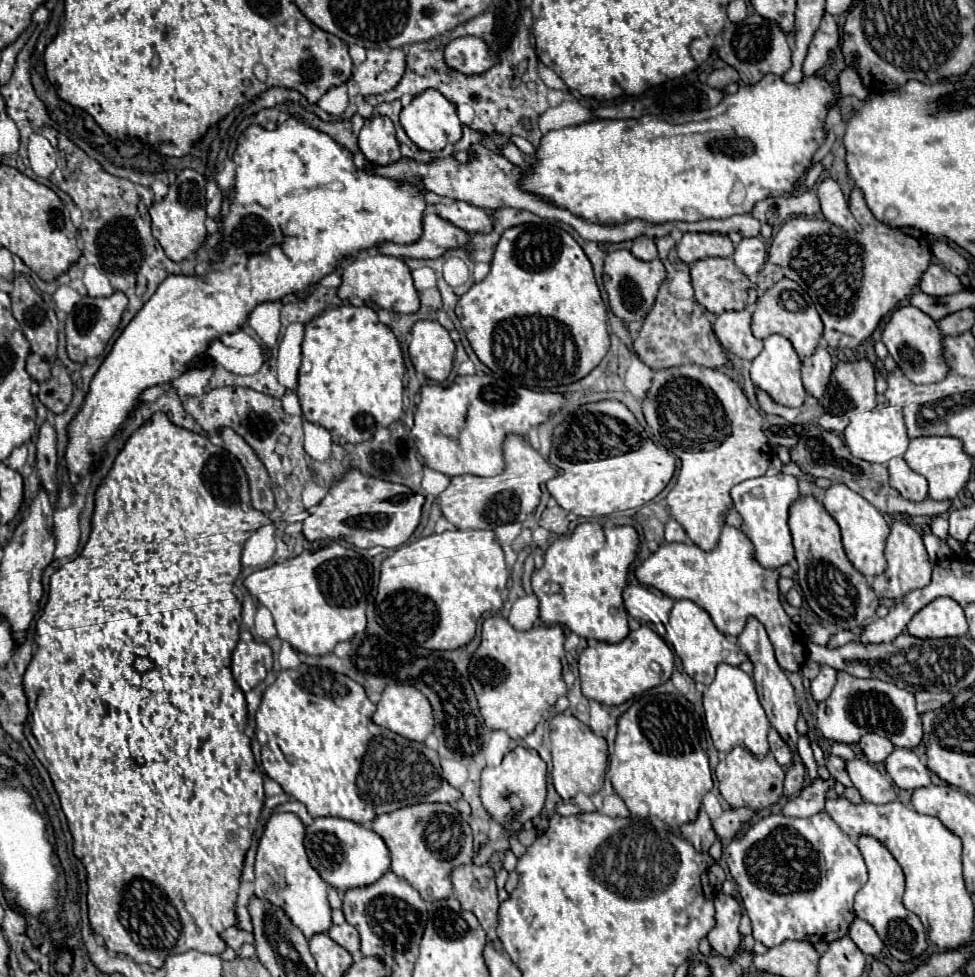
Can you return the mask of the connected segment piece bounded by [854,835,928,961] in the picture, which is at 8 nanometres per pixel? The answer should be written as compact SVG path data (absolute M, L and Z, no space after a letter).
M860 835L856 843L858 843L858 849L866 861L866 867L868 867L868 881L856 893L856 901L854 901L856 915L860 919L868 921L876 929L876 933L884 941L886 949L898 961L908 961L912 957L920 957L928 947L926 933L924 933L920 919L912 911L908 911L902 903L904 873L902 873L900 863L894 859L894 855L878 839L874 839L870 835Z

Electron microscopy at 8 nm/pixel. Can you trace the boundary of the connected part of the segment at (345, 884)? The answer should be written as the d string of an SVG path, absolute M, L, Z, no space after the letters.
M336 817L314 819L314 823L306 827L304 845L312 867L318 869L324 881L336 887L338 891L370 885L390 869L390 855L384 839L376 831L348 819L336 819Z

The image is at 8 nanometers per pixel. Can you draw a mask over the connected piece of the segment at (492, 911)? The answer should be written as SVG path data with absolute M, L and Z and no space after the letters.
M460 865L460 869L452 871L454 897L460 901L464 911L472 911L482 929L486 931L486 939L490 943L496 941L496 911L498 911L498 893L496 893L496 877L488 865Z

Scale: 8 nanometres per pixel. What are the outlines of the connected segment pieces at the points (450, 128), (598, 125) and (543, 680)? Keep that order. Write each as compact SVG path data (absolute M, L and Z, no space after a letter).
M426 89L424 93L416 95L414 101L402 109L400 113L400 125L404 127L406 135L424 151L428 153L438 153L442 151L448 143L456 143L462 137L462 123L456 115L454 103L450 103L440 91L436 89Z
M768 73L764 75L756 85L744 85L740 87L736 93L726 95L722 99L722 103L714 109L710 109L708 113L702 115L702 119L688 119L684 123L668 123L664 121L664 117L656 117L656 115L644 115L640 119L616 119L616 121L590 121L590 123L582 123L576 127L564 127L558 131L550 131L542 137L542 143L538 147L536 153L536 161L532 163L530 173L526 173L522 185L524 189L554 201L558 207L566 207L576 215L582 215L588 221L594 223L626 223L628 219L642 219L642 221L650 221L650 223L668 223L668 221L700 221L704 219L726 219L732 215L740 215L740 213L750 213L756 201L762 201L768 195L790 195L794 185L800 181L802 173L806 173L806 169L812 165L812 157L814 153L820 149L820 145L826 139L826 131L824 131L824 119L828 113L828 107L834 99L834 87L824 79L824 77L804 77L800 83L786 83L782 77Z
M488 617L482 625L482 643L478 651L472 655L472 661L468 665L470 669L470 681L480 705L480 713L484 717L484 723L490 729L502 729L506 731L514 741L520 737L524 739L528 733L534 731L538 721L544 717L548 709L554 707L556 699L566 695L568 687L562 679L562 655L564 655L564 631L558 625L548 627L532 627L530 631L516 631L508 619L504 617Z

